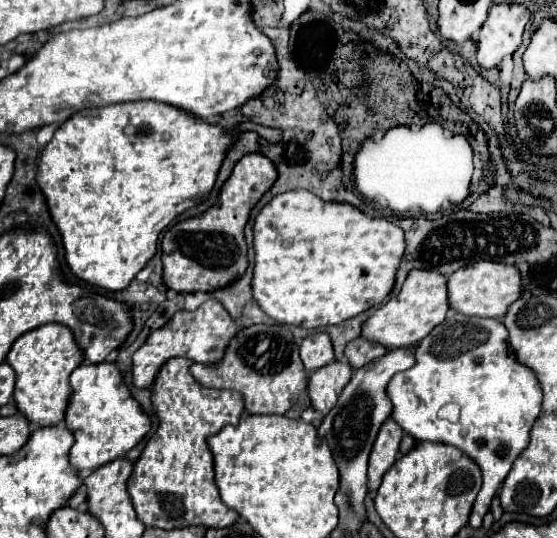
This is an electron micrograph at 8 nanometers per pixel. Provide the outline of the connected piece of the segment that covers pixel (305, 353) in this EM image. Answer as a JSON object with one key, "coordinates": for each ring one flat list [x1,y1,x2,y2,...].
{"coordinates":[[312,333,308,335,302,345,300,345,300,359,304,363,304,369,308,373,328,365,334,359,334,351,332,351,332,343,328,333]]}

